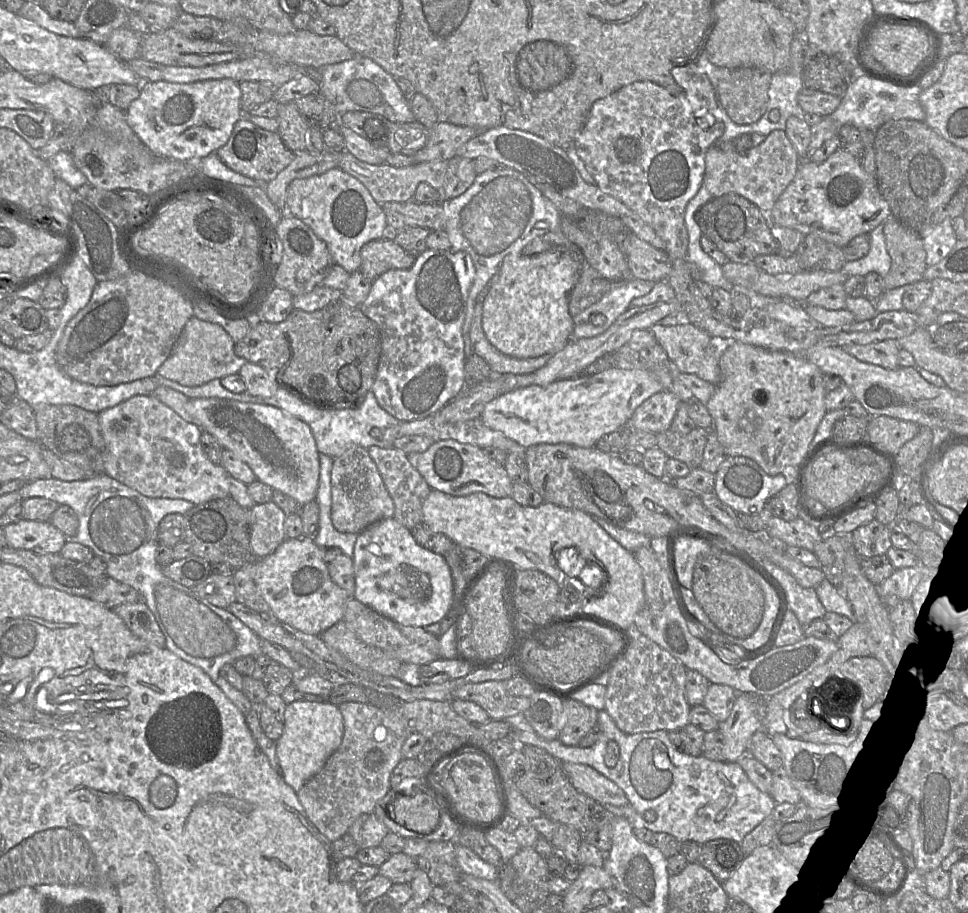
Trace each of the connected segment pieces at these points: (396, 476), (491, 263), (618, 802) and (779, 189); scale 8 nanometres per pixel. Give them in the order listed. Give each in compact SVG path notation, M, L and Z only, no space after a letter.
M373 445L367 449L375 462L383 483L394 502L394 518L409 530L422 524L422 504L429 495L431 488L421 474L410 464L407 454L394 447Z
M509 167L486 170L476 175L473 184L463 194L442 203L446 214L445 230L451 242L450 250L468 253L476 268L462 327L467 359L473 353L469 330L478 294L499 271L506 255L522 254L522 249L533 239L550 231L561 230L562 215L522 173Z
M563 762L562 766L572 785L579 792L601 805L617 807L628 805L628 799L623 790L592 767L570 762Z
M773 130L764 141L745 154L711 146L705 154L702 185L713 197L734 192L755 204L762 212L769 213L793 180L800 166L800 159L784 130Z

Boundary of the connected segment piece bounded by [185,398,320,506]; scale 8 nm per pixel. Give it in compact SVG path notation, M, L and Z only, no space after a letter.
M189 399L185 409L195 424L245 462L254 472L256 480L289 495L302 506L316 499L320 475L319 452L307 423L278 407L230 399Z

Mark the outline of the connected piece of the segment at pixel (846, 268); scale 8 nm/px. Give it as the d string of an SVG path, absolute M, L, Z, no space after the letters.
M883 223L872 230L869 236L870 250L868 254L861 259L845 262L841 272L851 276L864 277L870 272L876 272L883 278L889 273L891 257L886 248Z

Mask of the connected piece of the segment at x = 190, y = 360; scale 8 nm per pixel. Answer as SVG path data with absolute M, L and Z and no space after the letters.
M193 316L187 321L170 356L157 370L157 375L186 387L198 387L211 380L237 374L247 361L235 354L234 345L220 325Z

